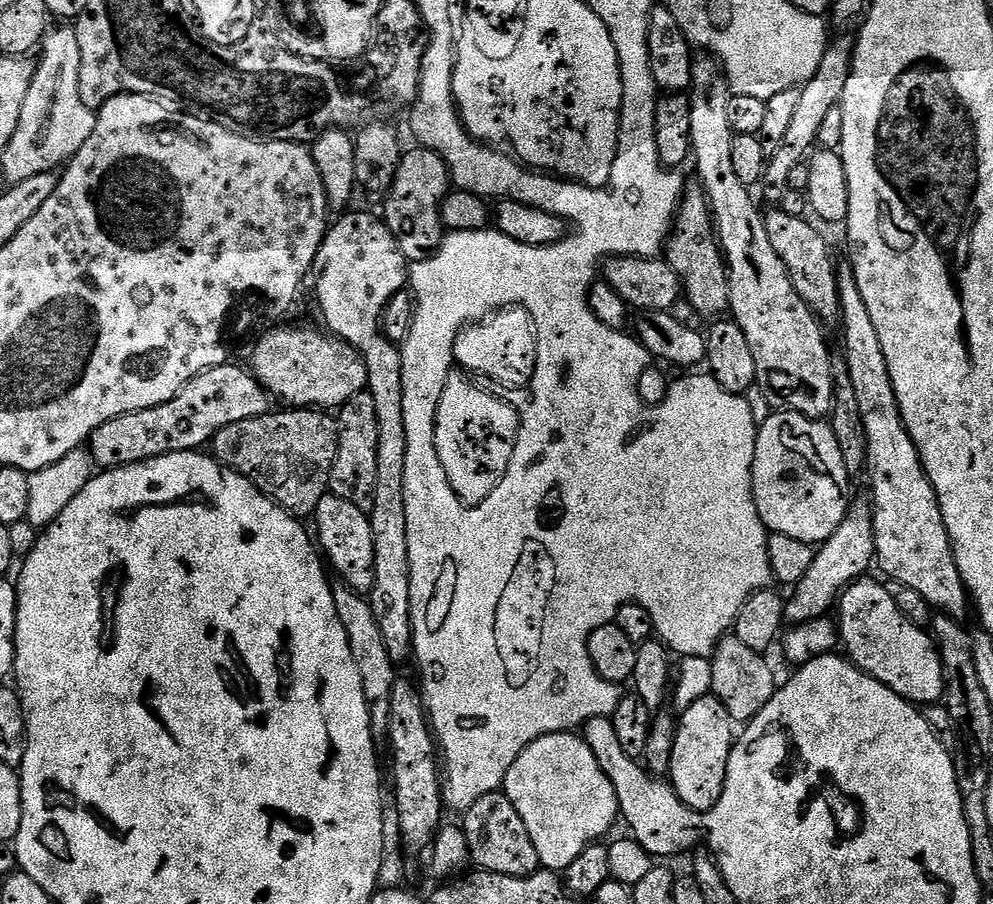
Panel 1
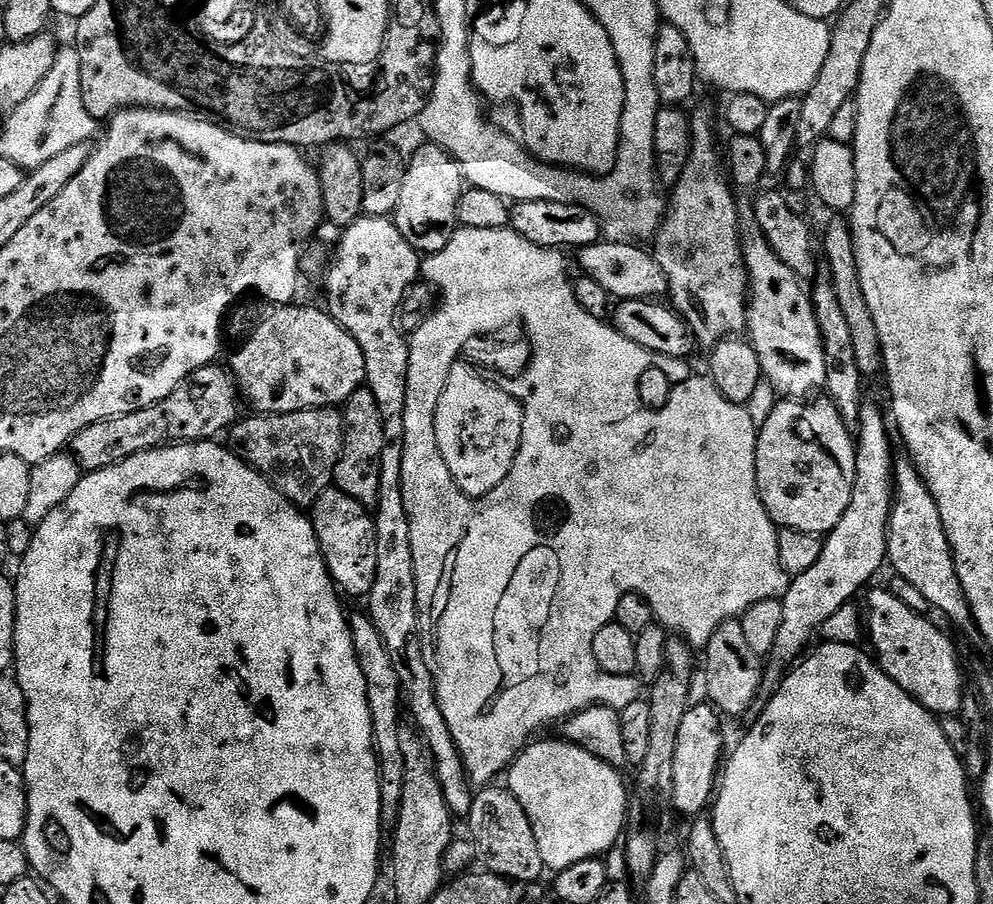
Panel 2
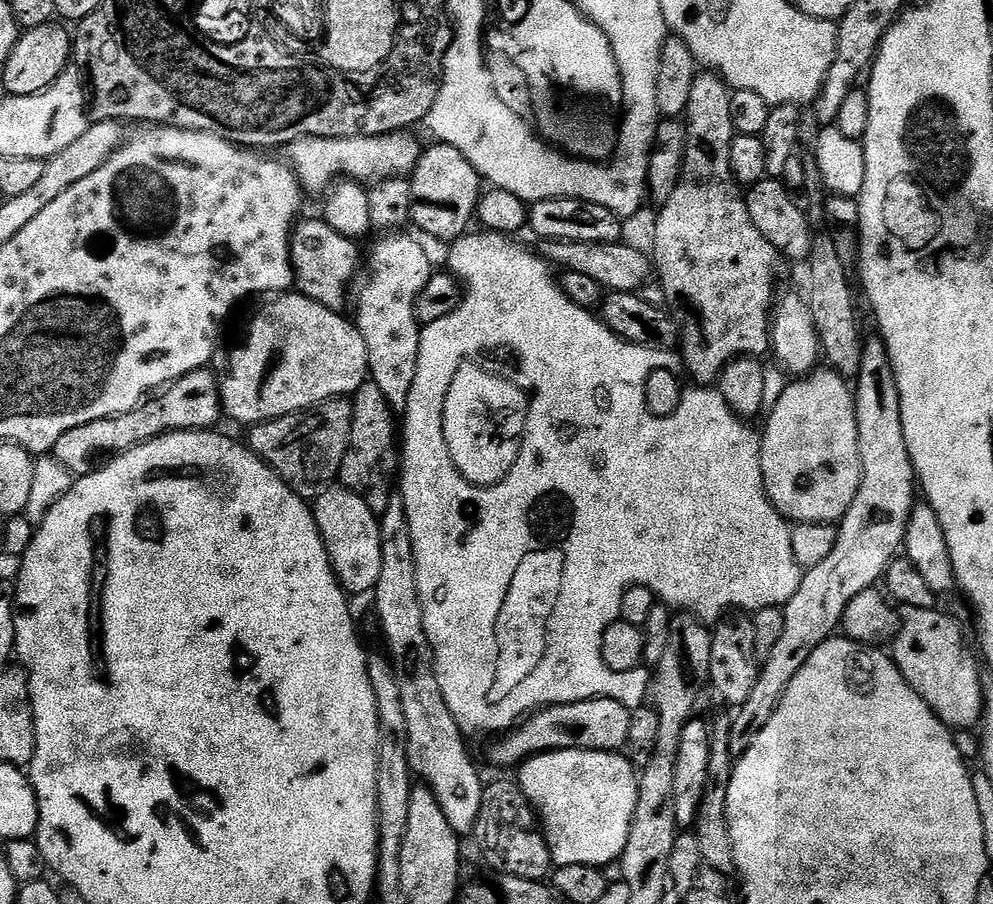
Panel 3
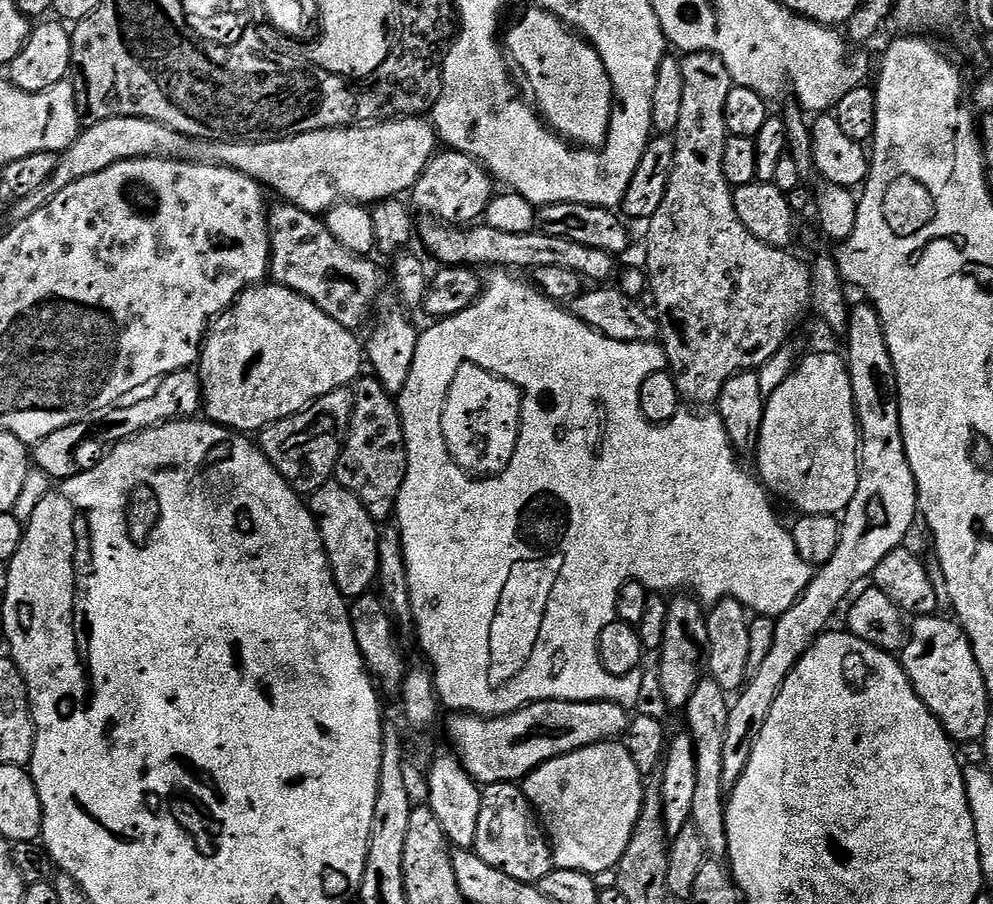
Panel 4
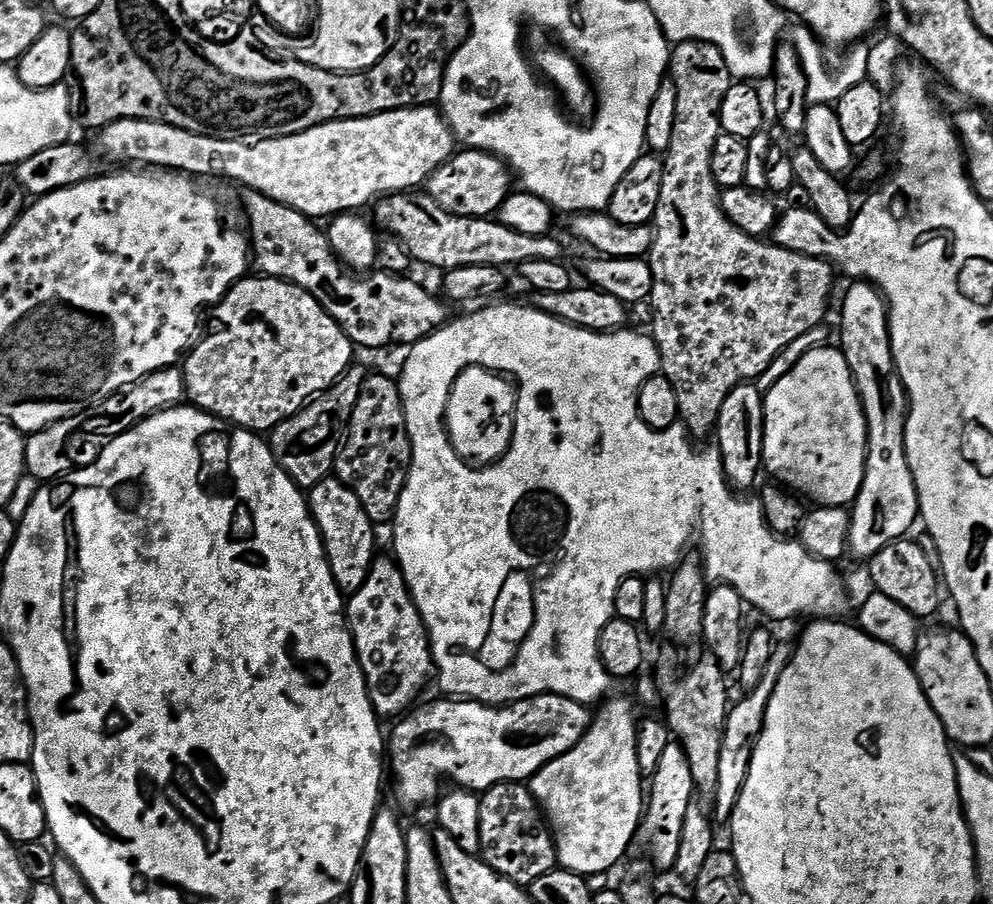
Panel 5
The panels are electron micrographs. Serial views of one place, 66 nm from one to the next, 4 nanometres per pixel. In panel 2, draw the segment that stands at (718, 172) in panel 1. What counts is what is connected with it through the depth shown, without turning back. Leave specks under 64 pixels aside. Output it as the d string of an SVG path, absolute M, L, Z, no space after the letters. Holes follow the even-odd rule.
M752 226L742 236L744 246L744 265L748 268L748 327L747 339L758 354L758 362L763 379L777 392L777 397L803 401L821 391L826 382L826 354L822 334L818 330L816 315L812 309L812 298L807 287L803 288L801 277L789 264L782 262L778 254L766 242L760 229Z

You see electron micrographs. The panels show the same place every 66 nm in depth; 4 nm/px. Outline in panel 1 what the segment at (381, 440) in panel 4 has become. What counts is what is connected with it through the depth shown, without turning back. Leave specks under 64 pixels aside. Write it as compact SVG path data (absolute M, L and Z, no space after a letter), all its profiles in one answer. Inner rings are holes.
M368 391L354 394L338 410L338 454L334 466L330 470L328 492L338 498L346 498L346 502L354 502L354 506L367 509L372 502L374 477L378 475L378 414L374 410L374 398Z

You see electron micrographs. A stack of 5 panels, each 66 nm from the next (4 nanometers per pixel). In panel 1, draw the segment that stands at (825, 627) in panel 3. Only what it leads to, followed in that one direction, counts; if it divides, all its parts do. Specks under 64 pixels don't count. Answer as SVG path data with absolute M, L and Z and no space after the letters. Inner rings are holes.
M867 499L860 500L849 507L846 518L829 540L819 545L806 578L794 585L796 592L786 600L786 616L792 624L805 624L808 620L817 620L819 616L831 613L839 601L841 592L848 585L865 575L868 567L873 567L876 559L876 535L872 525L873 505Z

